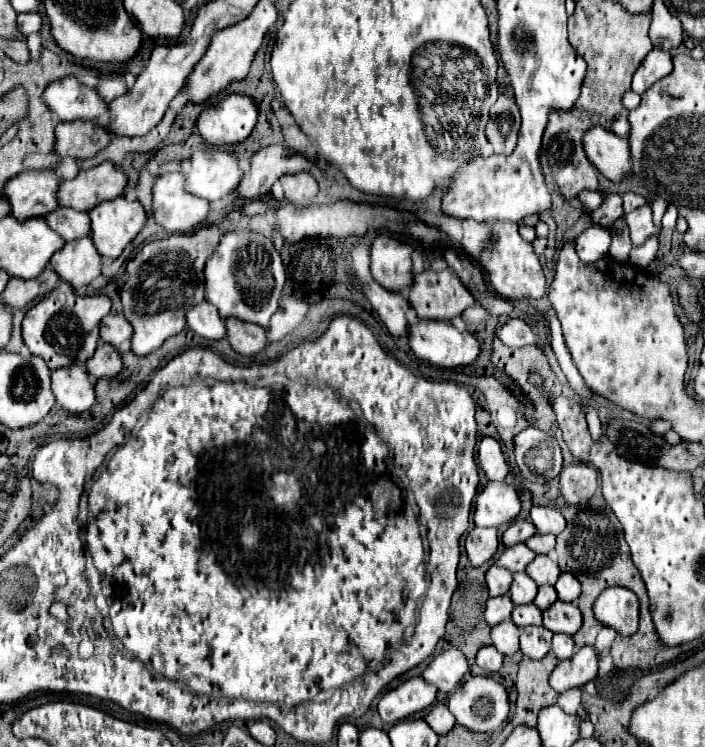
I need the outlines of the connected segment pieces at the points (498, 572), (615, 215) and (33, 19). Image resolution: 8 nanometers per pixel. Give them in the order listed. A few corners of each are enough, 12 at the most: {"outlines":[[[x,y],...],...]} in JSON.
{"outlines":[[[492,565],[486,571],[490,597],[508,593],[512,573]],[[607,194],[591,212],[595,223],[609,228],[623,215],[622,198]],[[20,13],[22,35],[38,33],[42,19],[38,13]]]}

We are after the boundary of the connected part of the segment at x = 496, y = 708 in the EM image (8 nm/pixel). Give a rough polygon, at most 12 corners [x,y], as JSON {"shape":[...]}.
{"shape":[[470,677],[448,697],[456,723],[496,731],[510,715],[508,691]]}

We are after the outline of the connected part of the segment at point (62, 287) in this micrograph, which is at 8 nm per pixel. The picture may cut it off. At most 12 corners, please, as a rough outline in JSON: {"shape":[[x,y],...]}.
{"shape":[[62,281],[22,321],[50,369],[84,365],[100,343],[106,295]]}

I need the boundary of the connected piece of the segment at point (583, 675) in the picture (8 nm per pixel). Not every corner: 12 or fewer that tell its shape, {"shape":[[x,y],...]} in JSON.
{"shape":[[578,649],[556,665],[550,685],[558,693],[582,687],[598,677],[600,655]]}

